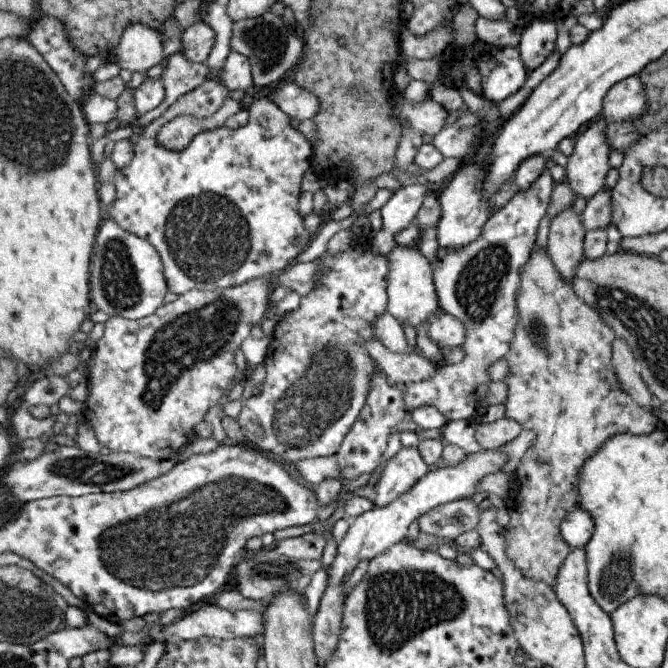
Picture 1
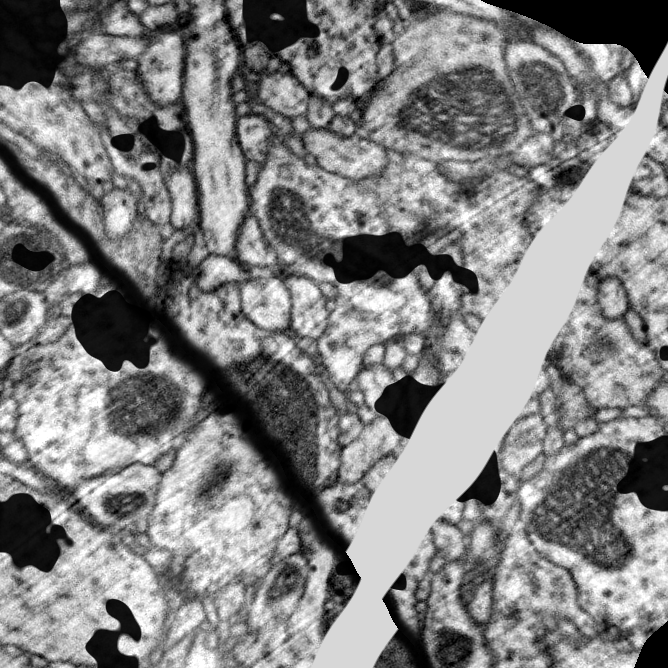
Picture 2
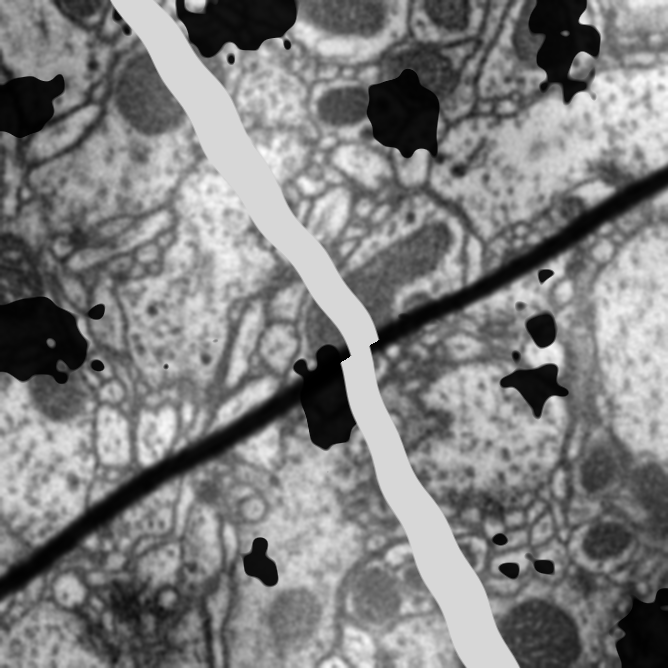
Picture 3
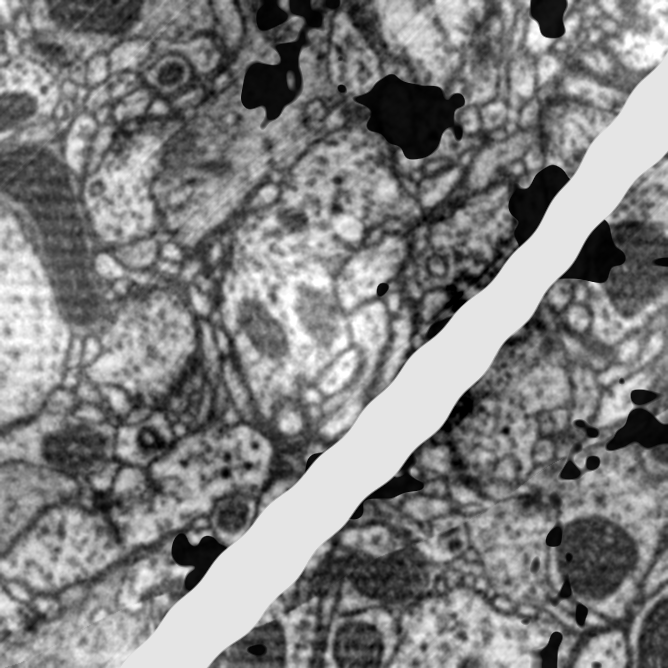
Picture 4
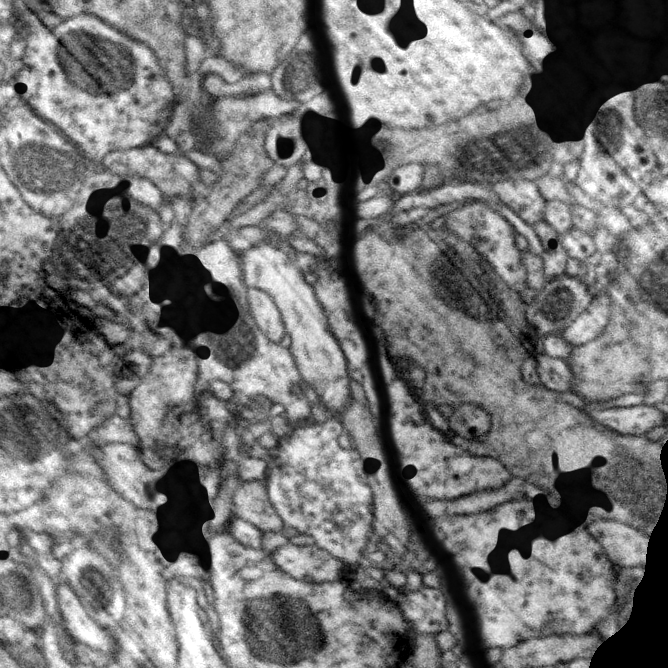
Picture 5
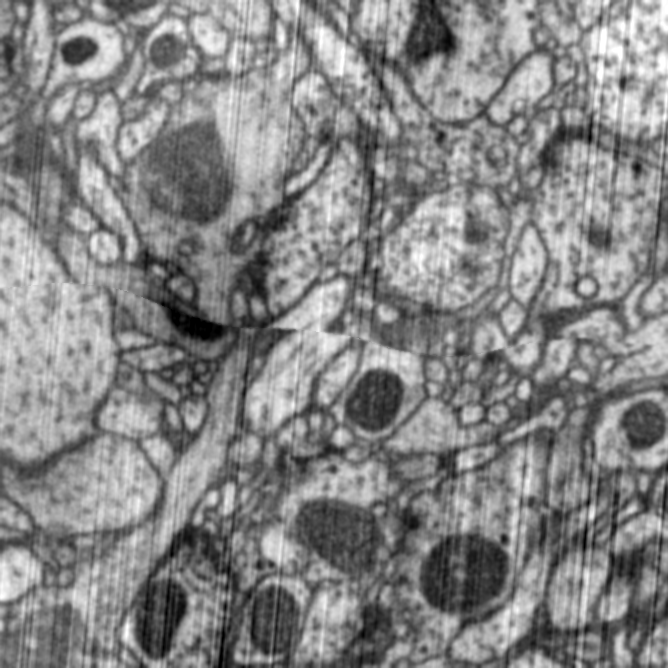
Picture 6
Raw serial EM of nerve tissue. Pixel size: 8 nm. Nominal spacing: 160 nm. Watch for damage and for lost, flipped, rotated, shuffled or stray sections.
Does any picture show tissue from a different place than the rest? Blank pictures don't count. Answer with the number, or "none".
none

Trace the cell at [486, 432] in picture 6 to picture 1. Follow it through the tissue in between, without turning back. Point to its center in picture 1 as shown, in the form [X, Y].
[560, 382]

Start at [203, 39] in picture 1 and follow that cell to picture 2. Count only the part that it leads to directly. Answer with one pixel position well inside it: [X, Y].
[1, 353]

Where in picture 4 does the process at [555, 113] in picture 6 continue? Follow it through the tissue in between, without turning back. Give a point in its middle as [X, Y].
[521, 71]

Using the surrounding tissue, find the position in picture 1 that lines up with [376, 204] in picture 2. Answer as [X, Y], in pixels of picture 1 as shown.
[543, 334]

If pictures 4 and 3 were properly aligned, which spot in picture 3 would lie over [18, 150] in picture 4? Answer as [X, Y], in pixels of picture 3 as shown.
[620, 489]

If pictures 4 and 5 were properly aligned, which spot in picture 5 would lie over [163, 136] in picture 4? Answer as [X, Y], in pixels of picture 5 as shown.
[505, 287]

